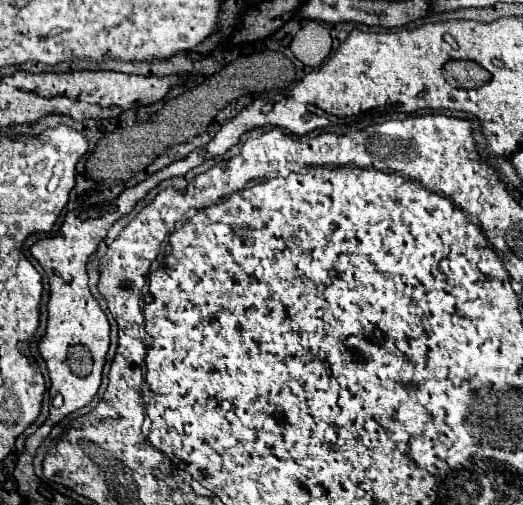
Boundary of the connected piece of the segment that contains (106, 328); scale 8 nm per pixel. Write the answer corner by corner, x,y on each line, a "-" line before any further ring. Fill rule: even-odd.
180,159
180,161
174,161
170,163
168,167
156,171
154,175
150,175
148,179
140,181
138,185
130,187
130,189
124,189
118,199
116,199
116,211
112,213
106,213
106,215
98,215
98,217
86,217
80,209
74,209
74,211
68,211
68,215
64,217
64,223
62,223
62,229
56,233
56,235
50,235
50,237
44,237
40,241
36,241
32,247
30,247
30,253
32,257
40,263
40,267
46,271
48,279
50,279
50,301
48,301
48,327
46,327
46,335
42,337
40,341
40,353
42,357
46,359
46,365
48,365
48,372
51,379
50,395
53,397
56,393
61,393
63,397
63,405
60,409
56,409
53,405
50,405
50,417
46,419
44,427
50,431
52,425
56,425
62,417
66,417
68,413
72,411
78,411
82,409
84,405
88,405
100,383
102,383
102,369
104,369
104,363
106,363
106,353
108,353
108,347
110,347
110,321
106,317
106,313
102,311
102,307
98,305
98,301
94,299
94,295
90,293
90,287
88,287
88,275
86,275
86,263
88,263
88,257
96,251
98,243
106,237
110,225
122,217
122,215
128,215
132,211
132,207
150,191
154,189
160,181
164,179
172,179
172,177
180,177
180,175
186,175
190,169
198,167
202,163
202,159
-
72,345
86,345
92,355
94,355
94,369
88,377
80,379
76,377
70,367
66,365
66,351
68,347

